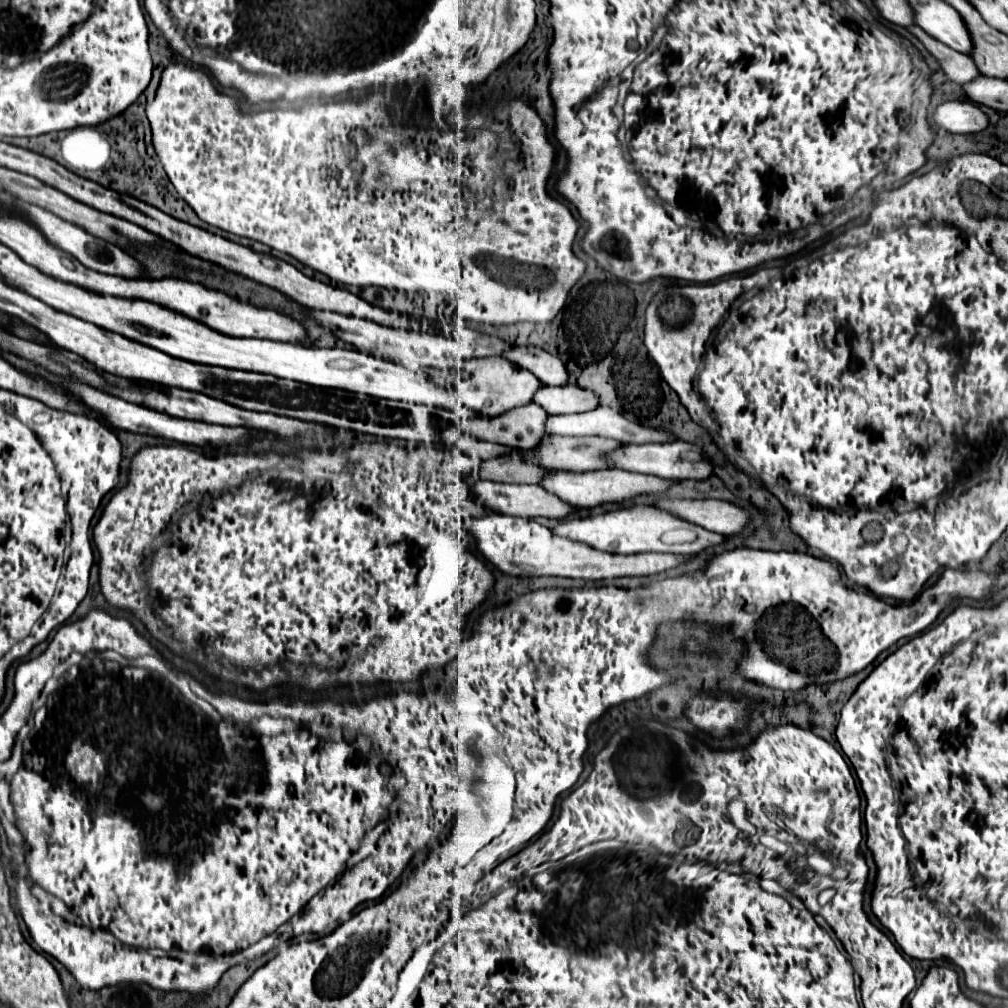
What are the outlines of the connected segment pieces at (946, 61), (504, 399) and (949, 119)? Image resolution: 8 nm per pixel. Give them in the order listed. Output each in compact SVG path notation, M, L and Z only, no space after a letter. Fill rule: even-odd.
M915 24L909 26L909 32L913 32L925 44L925 48L939 60L939 64L945 70L945 74L947 74L949 80L953 80L957 84L967 84L967 82L971 82L971 80L975 80L975 78L981 76L979 68L975 66L975 62L971 60L969 54L961 54L961 52L951 50L949 46L941 44L939 40L935 40L933 36L929 36L925 30L921 30Z
M503 356L475 360L475 374L481 374L479 378L475 378L475 384L461 386L461 392L457 396L463 400L465 406L473 408L475 412L485 412L485 416L501 416L507 410L529 404L535 392L543 386L543 382L537 380L537 376L519 368L517 364L511 364ZM485 374L487 374L487 384L485 384Z
M945 102L935 110L937 126L953 134L975 134L987 128L987 114L971 102Z

